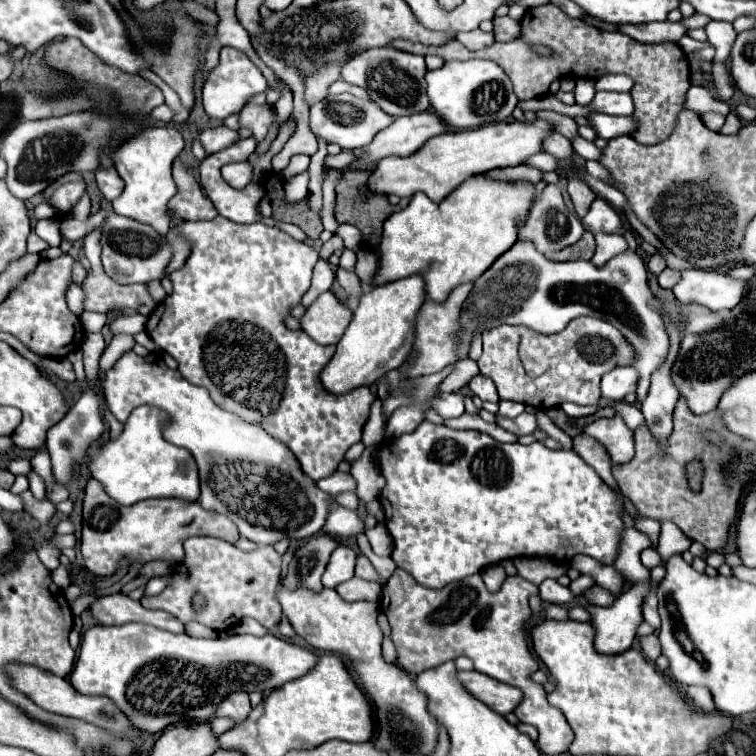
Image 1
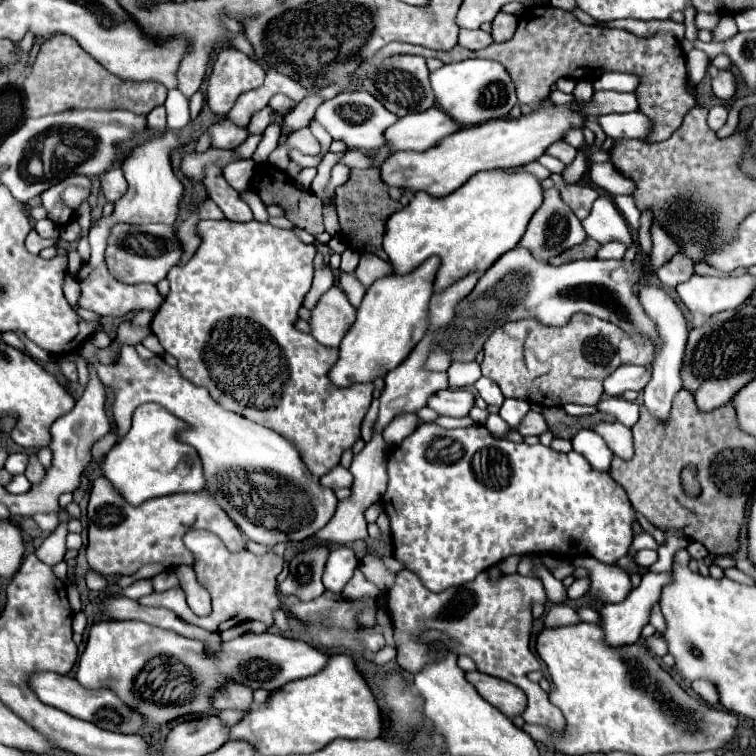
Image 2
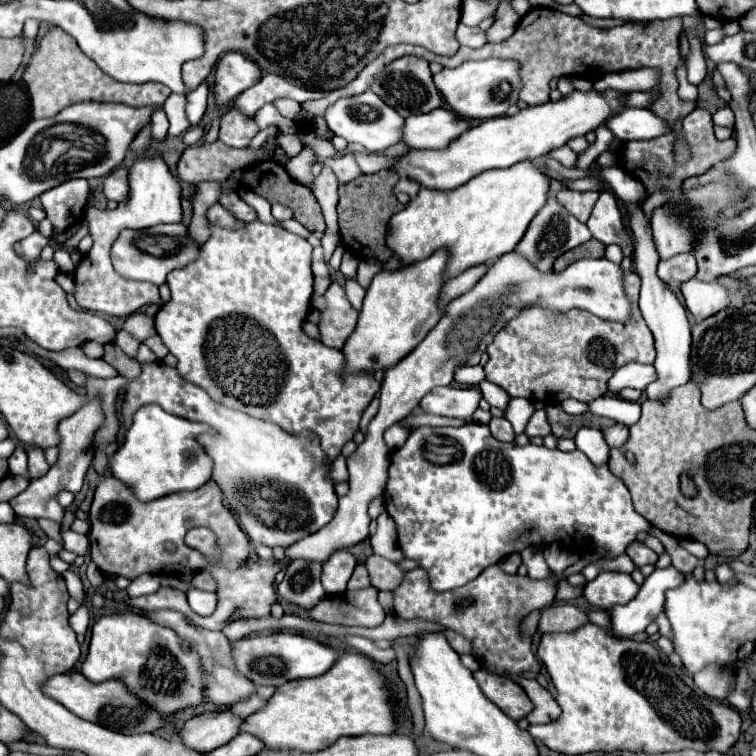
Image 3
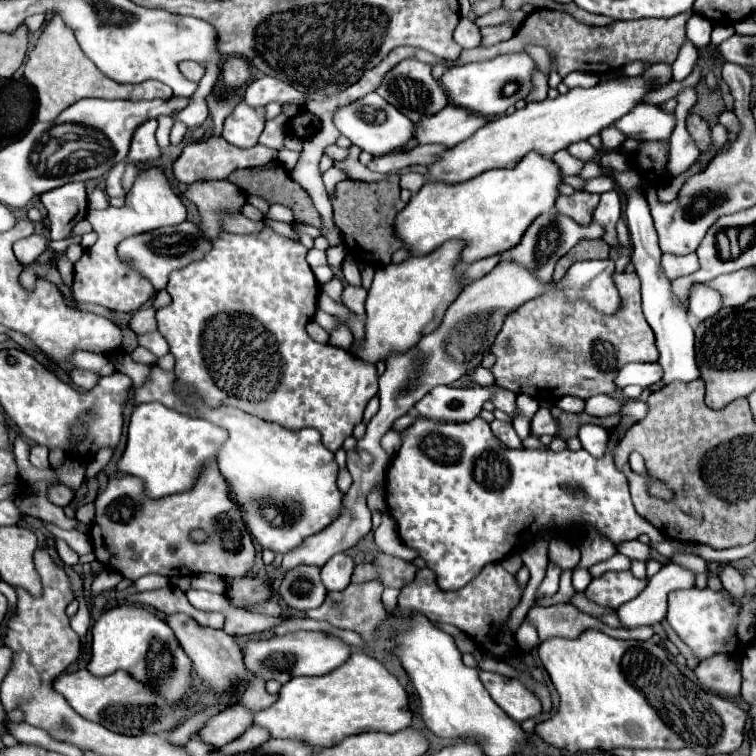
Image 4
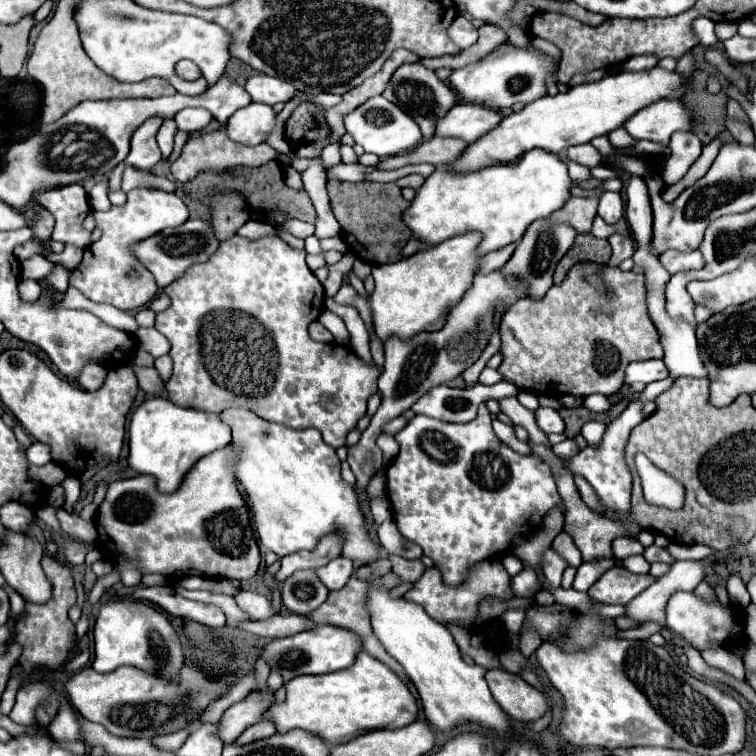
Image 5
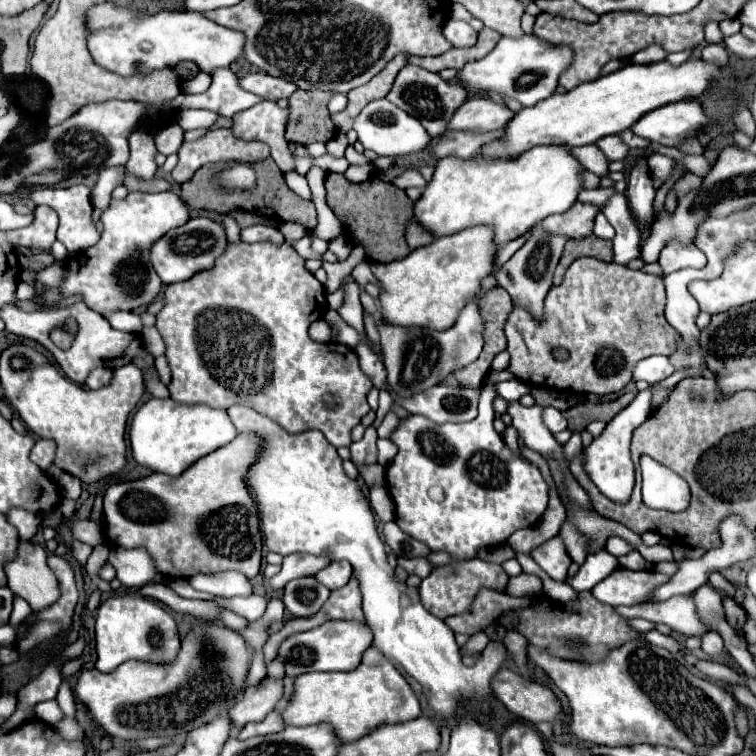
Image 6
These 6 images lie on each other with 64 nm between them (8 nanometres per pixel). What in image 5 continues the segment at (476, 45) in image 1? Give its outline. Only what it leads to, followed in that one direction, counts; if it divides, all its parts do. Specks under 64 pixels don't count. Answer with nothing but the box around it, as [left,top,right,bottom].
[448,16,478,48]

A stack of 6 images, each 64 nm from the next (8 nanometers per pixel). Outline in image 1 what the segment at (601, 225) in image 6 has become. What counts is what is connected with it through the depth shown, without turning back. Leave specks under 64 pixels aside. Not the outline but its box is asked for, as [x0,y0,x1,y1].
[518,184,584,254]

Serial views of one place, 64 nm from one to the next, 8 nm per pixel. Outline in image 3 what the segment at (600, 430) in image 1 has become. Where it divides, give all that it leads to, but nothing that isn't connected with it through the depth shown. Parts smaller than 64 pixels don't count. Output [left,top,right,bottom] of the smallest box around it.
[604,423,628,448]

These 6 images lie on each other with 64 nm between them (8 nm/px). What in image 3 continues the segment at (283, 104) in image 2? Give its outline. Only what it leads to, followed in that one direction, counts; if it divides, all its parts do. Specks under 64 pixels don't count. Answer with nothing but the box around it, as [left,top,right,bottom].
[274,98,301,120]

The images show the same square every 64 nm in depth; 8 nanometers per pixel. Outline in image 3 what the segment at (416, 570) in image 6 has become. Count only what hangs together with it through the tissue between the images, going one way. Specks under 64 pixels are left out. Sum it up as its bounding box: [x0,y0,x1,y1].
[366,554,404,590]

